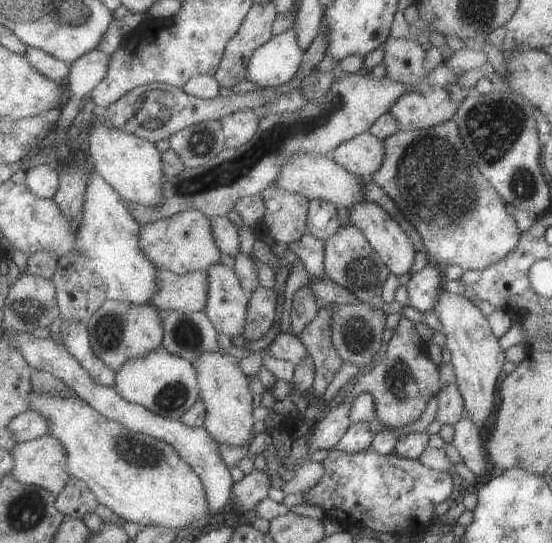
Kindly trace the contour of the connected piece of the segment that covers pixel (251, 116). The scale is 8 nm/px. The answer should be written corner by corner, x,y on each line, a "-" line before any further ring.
240,110
225,115
222,124
225,148
239,148
247,144
257,132
260,119
253,110

